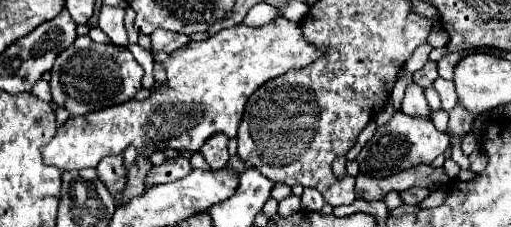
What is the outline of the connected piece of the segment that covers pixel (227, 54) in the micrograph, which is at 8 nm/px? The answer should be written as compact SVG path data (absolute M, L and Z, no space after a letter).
M284 17L274 19L262 27L248 27L244 23L222 29L220 33L208 37L206 41L190 41L182 49L166 55L158 53L156 61L164 65L168 73L168 81L164 85L156 85L146 101L128 101L122 105L100 109L98 113L88 113L80 117L70 117L62 127L58 127L56 135L48 145L42 147L42 159L46 165L54 165L60 171L74 171L84 167L96 167L98 161L106 155L120 155L128 145L134 145L138 153L150 155L154 151L164 149L188 149L198 151L200 145L214 133L224 133L228 137L236 137L238 125L242 121L244 103L248 97L266 81L284 75L290 69L300 69L320 59L326 49L320 49L304 39L300 23L288 21Z

